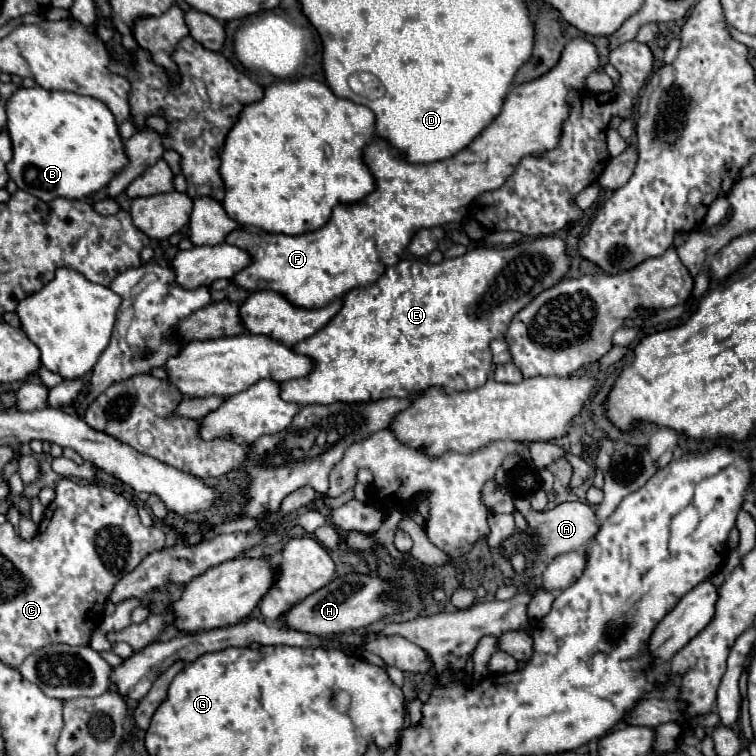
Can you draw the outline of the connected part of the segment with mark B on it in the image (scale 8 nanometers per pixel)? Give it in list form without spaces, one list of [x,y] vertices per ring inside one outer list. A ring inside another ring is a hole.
[[[41,86],[21,88],[7,102],[7,118],[13,142],[13,160],[7,164],[7,172],[21,190],[43,202],[95,194],[127,166],[117,122],[101,100],[73,92],[51,92]]]

